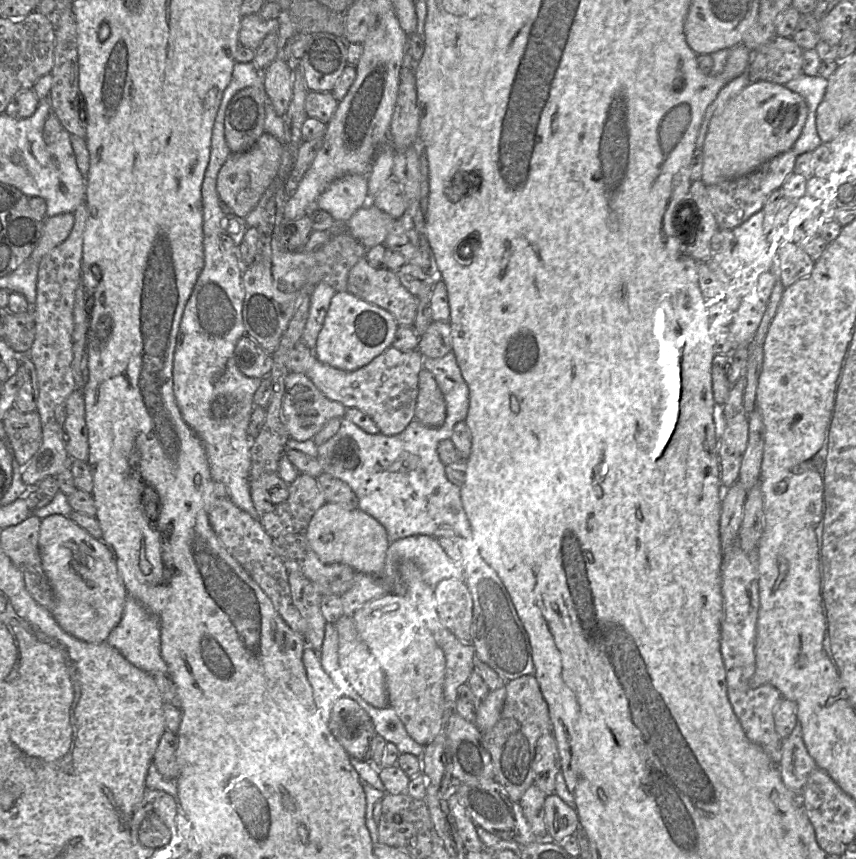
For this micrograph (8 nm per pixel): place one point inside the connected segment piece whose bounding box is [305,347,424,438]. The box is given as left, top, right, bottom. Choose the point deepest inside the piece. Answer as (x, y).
(386, 389)

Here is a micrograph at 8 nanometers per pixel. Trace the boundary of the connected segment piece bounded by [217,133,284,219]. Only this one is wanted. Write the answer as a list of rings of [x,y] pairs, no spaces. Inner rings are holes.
[[[263,133],[252,148],[241,153],[231,153],[217,176],[220,200],[243,219],[256,207],[261,196],[275,179],[284,146],[271,134]]]

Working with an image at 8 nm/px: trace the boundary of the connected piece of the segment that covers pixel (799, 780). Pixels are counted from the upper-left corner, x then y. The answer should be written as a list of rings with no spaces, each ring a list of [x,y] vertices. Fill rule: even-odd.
[[[798,721],[789,736],[781,741],[778,766],[784,785],[793,792],[801,792],[808,775],[816,768],[803,742],[802,728]]]

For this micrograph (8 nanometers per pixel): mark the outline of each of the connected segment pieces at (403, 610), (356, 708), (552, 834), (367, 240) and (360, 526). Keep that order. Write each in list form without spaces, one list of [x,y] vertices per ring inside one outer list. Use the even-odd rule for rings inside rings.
[[[388,594],[381,599],[367,603],[352,618],[359,638],[367,645],[383,670],[388,705],[393,707],[409,736],[417,743],[425,746],[436,735],[443,732],[445,657],[442,649],[425,626],[408,596]]]
[[[344,695],[339,697],[332,705],[327,726],[350,757],[369,760],[375,727],[355,700]]]
[[[555,792],[546,796],[544,812],[547,836],[557,843],[573,835],[580,827],[577,811]]]
[[[369,204],[357,209],[344,225],[346,230],[368,249],[384,244],[394,222],[395,219],[389,214],[374,204]]]
[[[326,503],[313,516],[305,536],[322,562],[348,565],[357,573],[383,578],[391,540],[383,525],[361,509],[348,510]]]

